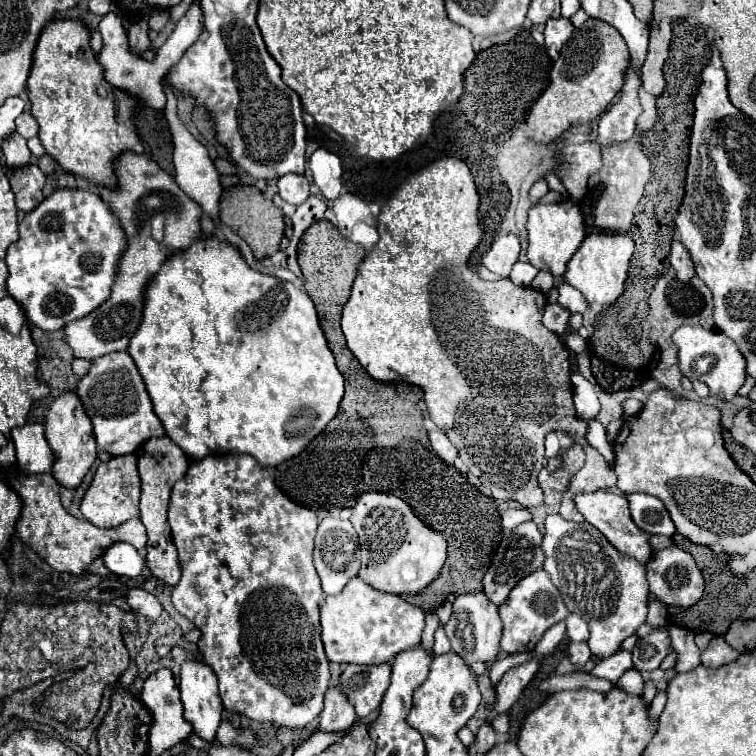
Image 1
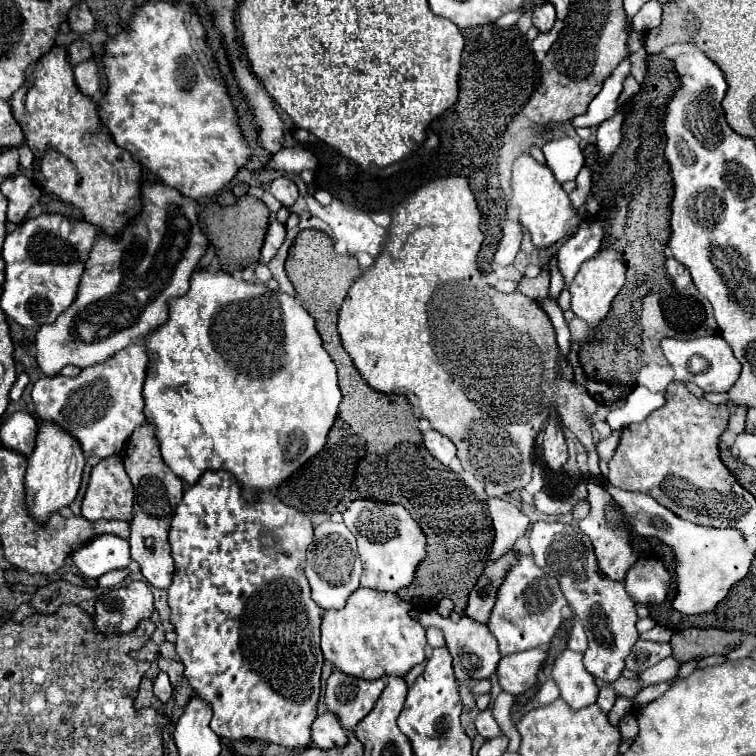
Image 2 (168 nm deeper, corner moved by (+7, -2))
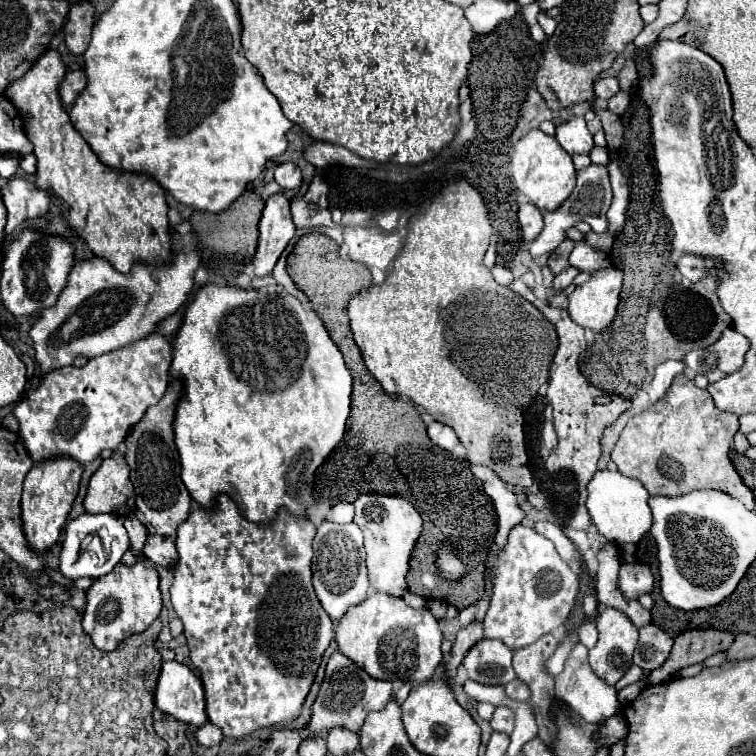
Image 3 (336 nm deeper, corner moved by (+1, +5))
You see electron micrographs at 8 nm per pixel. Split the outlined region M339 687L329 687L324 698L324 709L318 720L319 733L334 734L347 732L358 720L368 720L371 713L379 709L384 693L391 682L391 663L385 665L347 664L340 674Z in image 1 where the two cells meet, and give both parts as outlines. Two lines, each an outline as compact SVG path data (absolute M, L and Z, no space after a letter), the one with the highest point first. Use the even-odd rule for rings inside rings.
M391 663L385 665L347 664L340 674L339 690L354 705L358 720L368 720L379 709L391 682Z
M329 687L323 703L324 709L318 720L319 733L347 732L358 721L354 705L345 698L339 687Z

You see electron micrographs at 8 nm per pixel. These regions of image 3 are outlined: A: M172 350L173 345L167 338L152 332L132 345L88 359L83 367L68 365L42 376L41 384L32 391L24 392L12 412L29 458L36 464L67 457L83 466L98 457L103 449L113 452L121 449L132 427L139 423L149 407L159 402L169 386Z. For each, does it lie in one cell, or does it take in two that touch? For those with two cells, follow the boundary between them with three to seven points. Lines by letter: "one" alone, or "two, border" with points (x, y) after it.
A: one

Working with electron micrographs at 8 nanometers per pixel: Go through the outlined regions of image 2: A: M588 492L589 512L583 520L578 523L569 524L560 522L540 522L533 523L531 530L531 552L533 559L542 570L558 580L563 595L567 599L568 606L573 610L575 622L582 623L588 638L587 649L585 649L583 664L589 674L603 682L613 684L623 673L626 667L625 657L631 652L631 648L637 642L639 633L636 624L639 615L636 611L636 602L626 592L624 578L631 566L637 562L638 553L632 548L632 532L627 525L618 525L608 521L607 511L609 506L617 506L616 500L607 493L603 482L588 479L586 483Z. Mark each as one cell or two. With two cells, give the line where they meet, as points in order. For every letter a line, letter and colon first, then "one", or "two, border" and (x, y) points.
A: two, border (578, 523), (578, 527), (589, 538), (598, 568), (609, 578), (623, 580)

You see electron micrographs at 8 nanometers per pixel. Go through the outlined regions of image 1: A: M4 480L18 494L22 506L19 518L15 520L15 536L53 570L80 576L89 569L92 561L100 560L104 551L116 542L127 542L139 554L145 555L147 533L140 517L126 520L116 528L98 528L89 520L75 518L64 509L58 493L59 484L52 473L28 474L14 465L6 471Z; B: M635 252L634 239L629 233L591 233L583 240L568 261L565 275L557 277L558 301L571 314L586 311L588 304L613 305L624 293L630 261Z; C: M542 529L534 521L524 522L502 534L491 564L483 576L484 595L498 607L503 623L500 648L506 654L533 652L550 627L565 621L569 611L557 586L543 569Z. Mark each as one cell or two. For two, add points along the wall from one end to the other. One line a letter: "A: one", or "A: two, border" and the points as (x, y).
A: one
B: two, border (565, 275), (564, 278), (588, 303)
C: two, border (542, 568), (540, 567), (528, 573), (509, 592), (498, 607)

